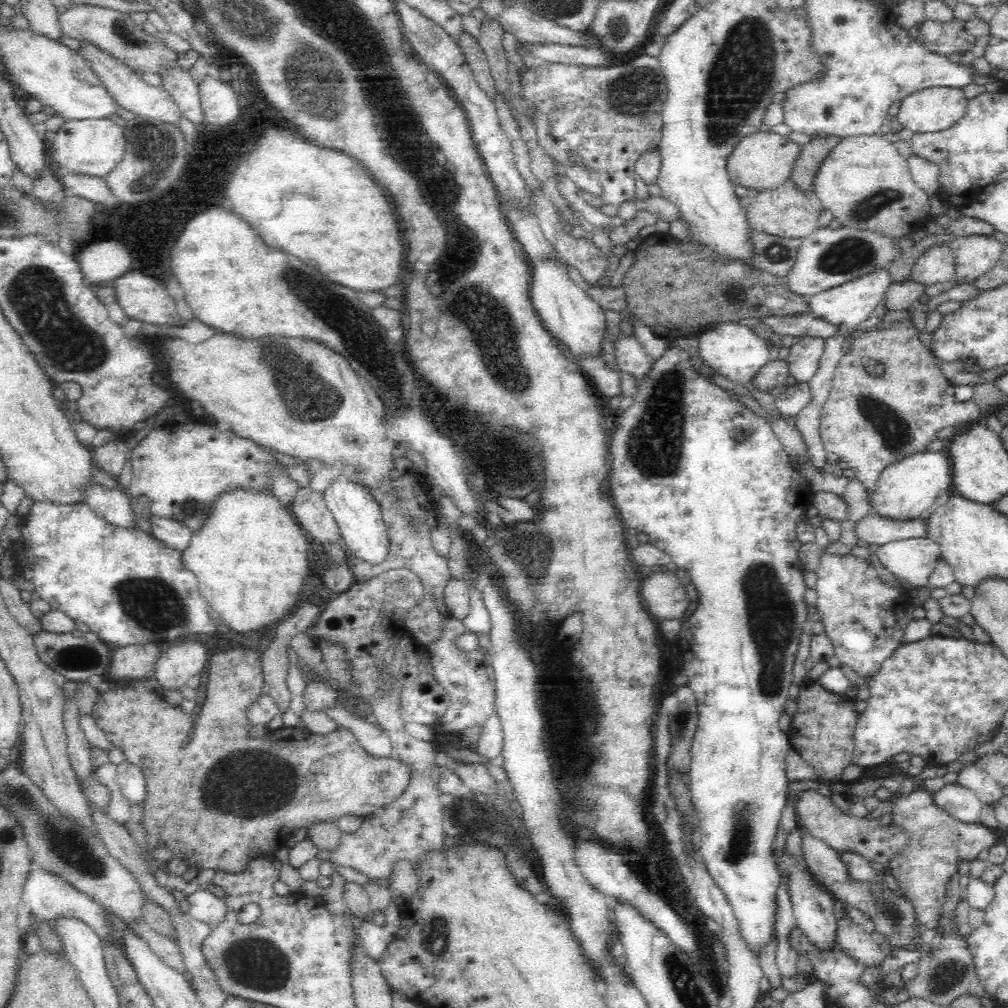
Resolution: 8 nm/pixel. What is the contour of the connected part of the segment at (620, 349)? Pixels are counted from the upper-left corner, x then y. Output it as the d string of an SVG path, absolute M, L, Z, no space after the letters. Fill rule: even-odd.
M634 335L622 336L614 347L616 364L620 372L634 376L638 384L642 383L650 374L655 360L650 357Z

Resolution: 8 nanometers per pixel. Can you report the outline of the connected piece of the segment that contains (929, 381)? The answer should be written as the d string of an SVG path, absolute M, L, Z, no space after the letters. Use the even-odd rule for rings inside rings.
M904 318L896 322L883 320L874 328L860 332L851 340L851 350L843 355L834 370L832 389L822 410L820 410L820 438L826 453L836 453L840 461L847 462L856 477L867 490L873 490L877 474L888 464L898 462L910 454L924 452L926 444L936 440L936 434L947 427L961 425L982 419L981 410L972 398L968 401L958 401L955 398L956 385L944 376L944 373L934 363L934 355L922 345L920 332L914 324L914 319ZM872 358L884 366L882 375L872 376L864 367L864 360Z

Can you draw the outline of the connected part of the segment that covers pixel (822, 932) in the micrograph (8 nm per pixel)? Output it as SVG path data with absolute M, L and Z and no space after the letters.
M787 851L782 856L777 856L779 862L779 872L781 875L788 873L788 892L790 893L791 902L793 903L793 916L796 919L796 925L818 950L832 950L837 944L837 931L839 923L836 919L837 901L820 884L815 880L815 876L808 870L802 873L794 861L790 859Z

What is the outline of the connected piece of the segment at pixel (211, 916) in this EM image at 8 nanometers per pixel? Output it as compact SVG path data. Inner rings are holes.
M205 887L188 895L188 903L190 903L188 913L196 921L206 922L211 928L216 928L224 920L223 900Z

